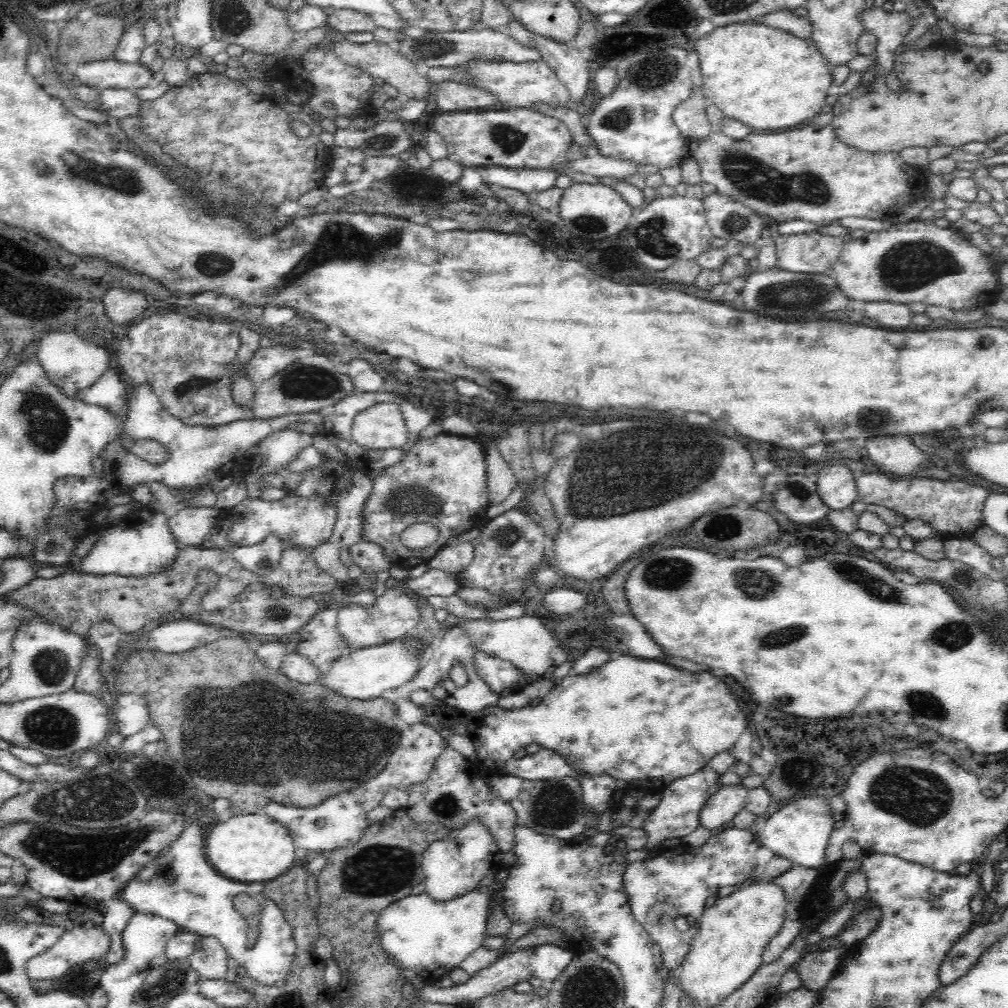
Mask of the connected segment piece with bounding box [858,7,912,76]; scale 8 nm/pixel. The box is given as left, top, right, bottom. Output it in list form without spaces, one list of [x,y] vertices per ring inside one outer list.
[[[883,7],[866,8],[858,15],[862,32],[874,35],[877,40],[877,73],[884,76],[891,73],[894,70],[894,50],[903,43],[912,28],[910,17],[904,11],[887,12]]]

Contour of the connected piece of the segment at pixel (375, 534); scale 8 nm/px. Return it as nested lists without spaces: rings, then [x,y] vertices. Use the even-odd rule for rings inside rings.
[[[440,434],[432,438],[419,439],[404,455],[404,460],[392,468],[383,470],[373,478],[373,491],[366,501],[363,520],[365,520],[363,540],[375,542],[391,558],[394,566],[409,571],[418,564],[428,563],[434,555],[446,546],[458,533],[483,526],[488,521],[489,501],[488,477],[485,446],[478,437]],[[419,522],[429,522],[439,528],[437,542],[426,548],[408,548],[401,541],[405,528]]]

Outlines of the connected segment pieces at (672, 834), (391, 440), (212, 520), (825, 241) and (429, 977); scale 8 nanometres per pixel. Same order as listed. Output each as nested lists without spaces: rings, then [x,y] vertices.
[[[734,746],[714,756],[710,762],[706,762],[700,770],[683,778],[675,779],[660,791],[660,804],[651,810],[651,815],[645,820],[643,829],[648,835],[648,844],[644,850],[655,853],[656,847],[668,840],[682,839],[692,834],[699,826],[699,815],[706,805],[708,798],[716,794],[721,788],[720,778],[730,770],[734,770],[738,758],[732,755]]]
[[[392,402],[377,404],[357,414],[351,427],[353,441],[363,450],[386,451],[406,442],[406,427],[400,409]]]
[[[184,507],[178,510],[176,514],[166,518],[166,525],[170,529],[170,533],[176,542],[184,544],[188,547],[202,547],[210,536],[210,530],[217,526],[216,518],[218,518],[219,509],[212,507]]]
[[[816,230],[792,235],[779,235],[776,267],[786,272],[822,274],[838,260],[843,237],[828,236]]]
[[[491,886],[471,890],[450,900],[435,900],[426,894],[414,894],[386,908],[378,921],[381,947],[413,970],[425,982],[435,983],[460,966],[476,948],[482,946],[488,919]]]

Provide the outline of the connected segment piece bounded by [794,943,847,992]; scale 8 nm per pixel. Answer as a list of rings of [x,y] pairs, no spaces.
[[[842,943],[835,949],[809,948],[794,969],[800,977],[801,986],[811,991],[820,991],[840,966],[840,958],[847,947]]]

